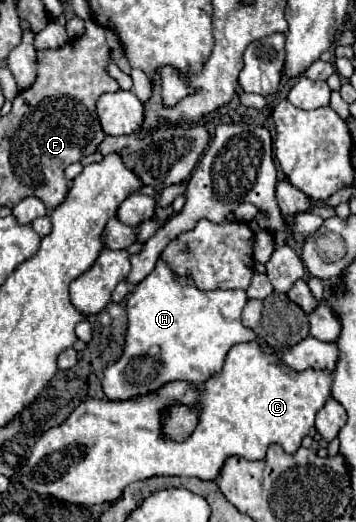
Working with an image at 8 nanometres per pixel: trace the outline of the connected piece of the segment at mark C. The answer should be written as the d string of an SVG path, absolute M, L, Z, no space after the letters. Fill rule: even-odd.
M259 342L235 344L225 358L223 370L199 386L193 386L191 382L167 382L167 386L161 386L155 394L143 394L139 398L85 400L61 426L47 430L37 440L19 480L25 488L35 490L37 494L49 494L59 500L85 506L115 502L115 498L123 494L125 486L151 476L193 476L199 480L217 480L225 460L231 456L263 460L271 444L279 444L287 454L295 454L301 440L315 426L315 414L331 396L331 382L333 376L329 370L291 370L277 356L275 348L263 350ZM167 406L191 406L201 410L193 434L189 434L183 442L173 442L161 432L161 414Z

